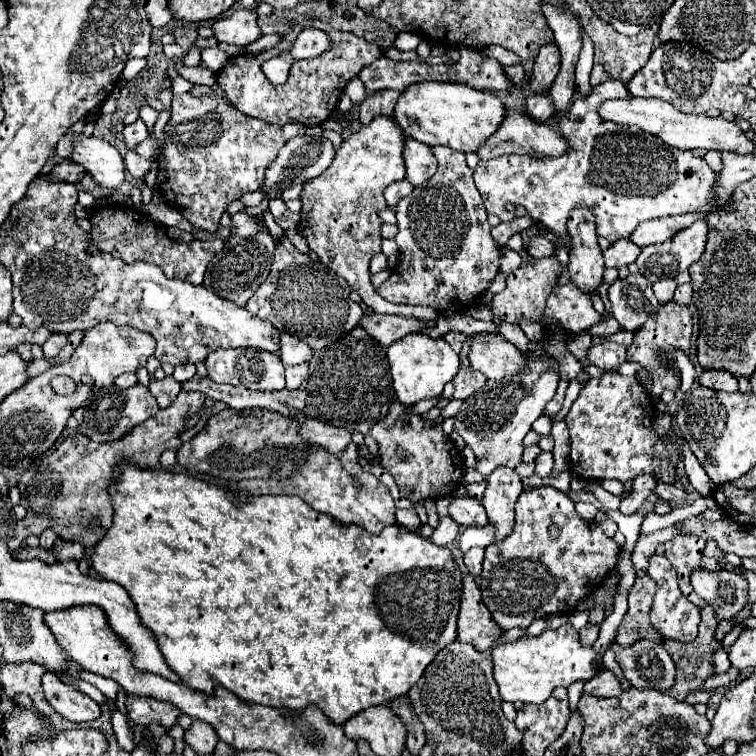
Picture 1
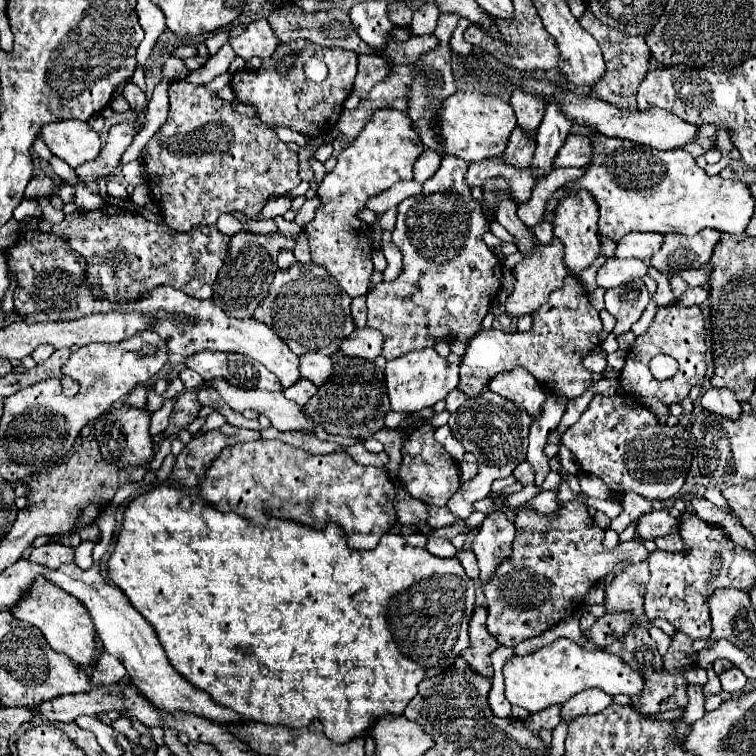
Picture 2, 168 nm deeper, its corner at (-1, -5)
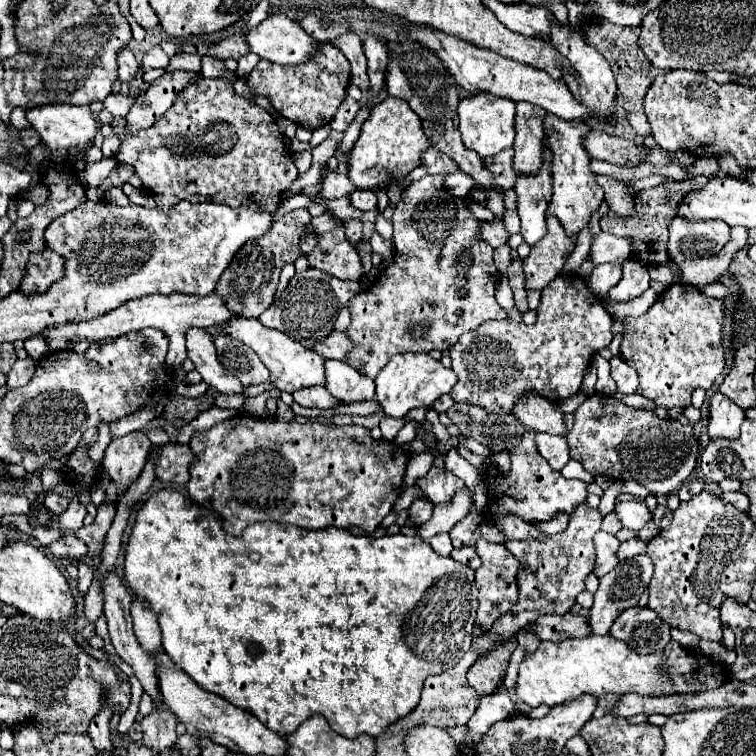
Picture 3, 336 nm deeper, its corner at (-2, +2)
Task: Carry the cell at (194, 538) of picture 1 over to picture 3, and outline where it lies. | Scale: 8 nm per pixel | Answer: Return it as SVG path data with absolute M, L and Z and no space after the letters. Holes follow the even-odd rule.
M164 489L150 497L138 511L130 543L126 547L124 575L128 587L134 591L134 597L148 599L148 603L152 603L152 609L156 611L162 629L164 651L170 655L176 667L190 675L202 689L228 699L236 707L250 711L266 727L282 737L296 731L300 723L316 713L324 715L330 727L342 737L356 739L362 733L372 737L382 735L388 725L396 723L400 717L406 717L418 705L420 691L428 675L442 673L454 667L464 651L468 651L472 643L472 629L478 607L474 571L470 567L464 567L462 563L456 563L452 557L436 555L436 551L432 551L432 547L416 535L406 537L398 533L384 537L366 537L352 535L350 531L338 527L304 531L300 527L282 523L256 523L248 525L240 537L234 537L222 531L220 519L216 519L212 511L196 507L190 497L184 497L170 489Z

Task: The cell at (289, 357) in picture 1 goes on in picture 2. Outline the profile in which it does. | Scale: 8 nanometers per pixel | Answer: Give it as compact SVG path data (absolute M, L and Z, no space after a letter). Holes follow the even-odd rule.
M307 352L299 356L299 372L303 378L311 380L313 384L323 384L331 376L333 362L329 356L321 352Z

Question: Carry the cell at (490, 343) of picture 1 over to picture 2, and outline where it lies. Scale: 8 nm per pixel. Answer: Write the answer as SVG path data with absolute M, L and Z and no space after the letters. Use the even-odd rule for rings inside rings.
M513 368L493 376L487 388L515 402L517 406L523 406L523 410L527 410L533 418L539 416L541 404L547 398L543 384L537 378L533 378L525 368Z

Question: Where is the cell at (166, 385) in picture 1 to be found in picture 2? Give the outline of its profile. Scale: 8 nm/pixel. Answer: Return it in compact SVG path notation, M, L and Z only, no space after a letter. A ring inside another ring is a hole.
M177 398L165 400L163 406L159 408L159 412L153 414L153 422L151 422L151 434L153 434L153 436L161 434L161 432L167 428L167 422L169 422L169 416L171 416L171 412L173 412L175 402L177 402Z

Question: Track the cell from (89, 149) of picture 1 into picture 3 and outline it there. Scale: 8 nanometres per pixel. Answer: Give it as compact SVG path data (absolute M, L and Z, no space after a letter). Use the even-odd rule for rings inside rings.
M48 103L48 105L38 105L26 111L26 119L30 121L30 125L40 133L44 145L50 147L50 151L56 149L68 149L72 145L76 147L84 147L86 143L90 143L96 135L96 121L90 113L88 105L80 105L80 107L72 107L68 103Z

